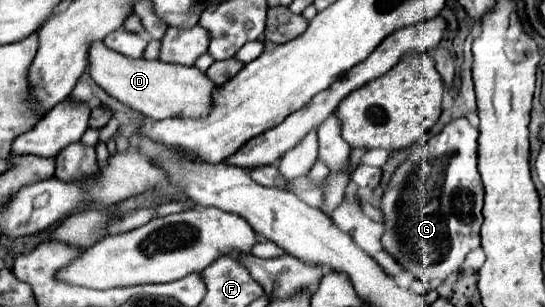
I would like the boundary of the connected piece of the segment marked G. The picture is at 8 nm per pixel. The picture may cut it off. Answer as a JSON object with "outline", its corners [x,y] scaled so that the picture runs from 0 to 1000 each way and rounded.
{"outline":[[[835,384],[828,391],[802,443],[787,450],[780,469],[772,469],[765,489],[758,489],[750,502],[750,515],[725,554],[721,580],[717,580],[717,619],[703,632],[699,645],[699,684],[703,684],[703,723],[706,723],[706,762],[699,775],[699,795],[703,808],[743,873],[750,879],[754,893],[761,893],[761,906],[776,912],[776,919],[813,919],[820,912],[831,886],[842,879],[842,866],[850,860],[857,821],[864,821],[868,808],[879,801],[883,788],[883,769],[879,769],[879,749],[883,749],[883,730],[886,730],[886,697],[883,697],[883,678],[886,678],[886,593],[883,593],[883,573],[879,573],[879,554],[875,554],[875,417],[857,391],[857,384]]]}

